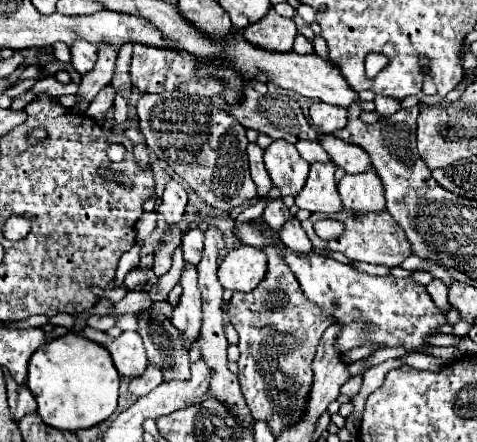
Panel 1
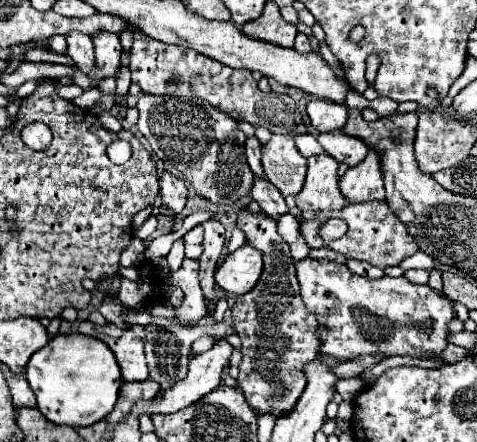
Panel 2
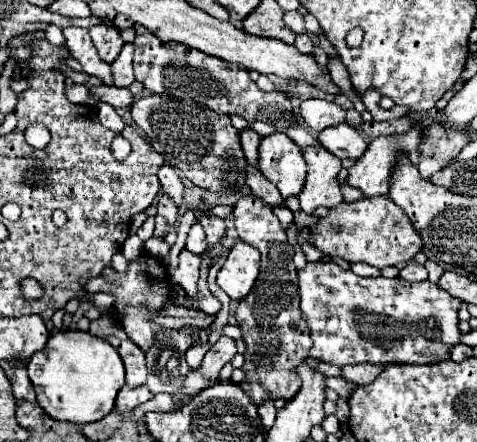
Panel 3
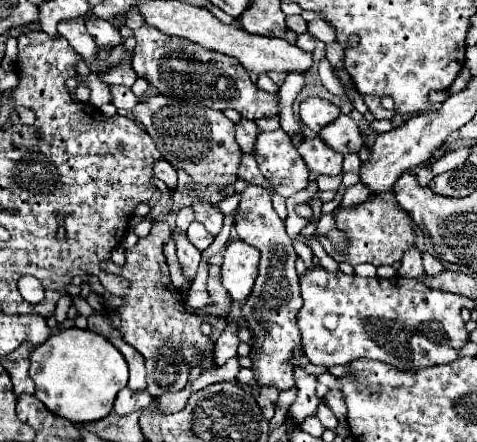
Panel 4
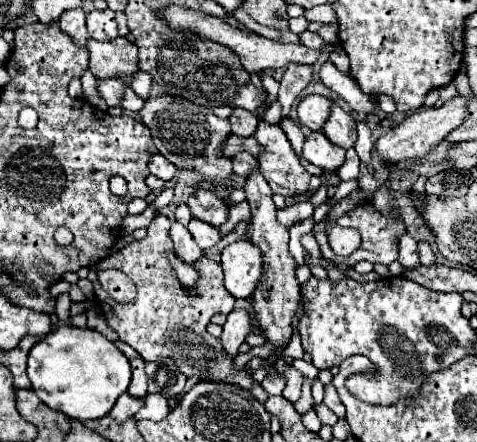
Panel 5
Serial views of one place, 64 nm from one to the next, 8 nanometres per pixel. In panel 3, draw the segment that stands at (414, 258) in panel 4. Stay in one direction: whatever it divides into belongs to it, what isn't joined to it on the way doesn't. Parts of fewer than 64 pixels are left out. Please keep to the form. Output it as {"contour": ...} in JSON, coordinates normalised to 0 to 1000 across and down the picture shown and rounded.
{"contour":[[[860,588],[847,611],[839,611],[839,624],[843,624],[847,633],[855,633],[855,638],[889,638],[889,633],[897,633],[893,606],[881,602],[881,597],[872,597],[868,588]]]}

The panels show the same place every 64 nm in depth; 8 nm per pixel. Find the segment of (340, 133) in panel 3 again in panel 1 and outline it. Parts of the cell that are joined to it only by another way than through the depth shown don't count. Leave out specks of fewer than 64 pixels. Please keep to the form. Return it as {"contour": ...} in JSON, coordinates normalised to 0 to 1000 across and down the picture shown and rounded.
{"contour":[[[675,308],[675,335],[688,344],[696,367],[717,380],[725,394],[755,394],[780,380],[771,348],[759,335],[721,326],[700,308]]]}

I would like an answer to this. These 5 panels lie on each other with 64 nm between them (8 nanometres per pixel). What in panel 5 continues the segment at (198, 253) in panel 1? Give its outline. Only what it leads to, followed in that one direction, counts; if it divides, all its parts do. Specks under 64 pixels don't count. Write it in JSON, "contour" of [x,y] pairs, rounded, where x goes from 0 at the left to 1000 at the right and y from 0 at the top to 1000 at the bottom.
{"contour":[[[403,493],[390,516],[394,516],[394,525],[403,529],[407,548],[411,548],[423,566],[436,566],[436,561],[444,561],[444,557],[453,557],[453,552],[461,548],[461,525],[457,525],[457,516],[444,516],[444,511],[411,498],[411,493]]]}

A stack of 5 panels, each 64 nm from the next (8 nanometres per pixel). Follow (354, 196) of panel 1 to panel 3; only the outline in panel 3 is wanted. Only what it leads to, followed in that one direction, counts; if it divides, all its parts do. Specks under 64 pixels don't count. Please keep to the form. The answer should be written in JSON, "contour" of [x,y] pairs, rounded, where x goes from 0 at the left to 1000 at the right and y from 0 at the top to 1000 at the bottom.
{"contour":[[[881,281],[843,308],[792,308],[776,321],[771,339],[730,385],[725,416],[751,425],[763,443],[809,443],[818,394],[830,357],[851,344],[872,371],[872,317]]]}

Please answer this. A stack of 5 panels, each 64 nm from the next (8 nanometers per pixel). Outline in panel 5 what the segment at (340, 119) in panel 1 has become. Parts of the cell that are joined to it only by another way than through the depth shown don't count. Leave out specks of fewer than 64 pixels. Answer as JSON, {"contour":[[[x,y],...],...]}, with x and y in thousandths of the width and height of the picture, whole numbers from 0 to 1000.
{"contour":[[[642,217],[637,226],[629,226],[625,235],[625,267],[637,285],[646,285],[650,294],[675,294],[679,276],[688,271],[696,249],[696,231],[679,217]]]}

